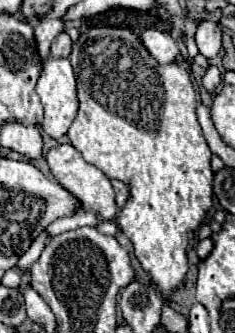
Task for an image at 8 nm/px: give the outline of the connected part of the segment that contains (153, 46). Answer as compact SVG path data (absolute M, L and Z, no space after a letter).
M147 29L141 33L141 41L143 45L147 47L147 51L161 63L173 63L175 61L175 55L179 55L179 41L165 33L165 31L159 31L159 29Z

